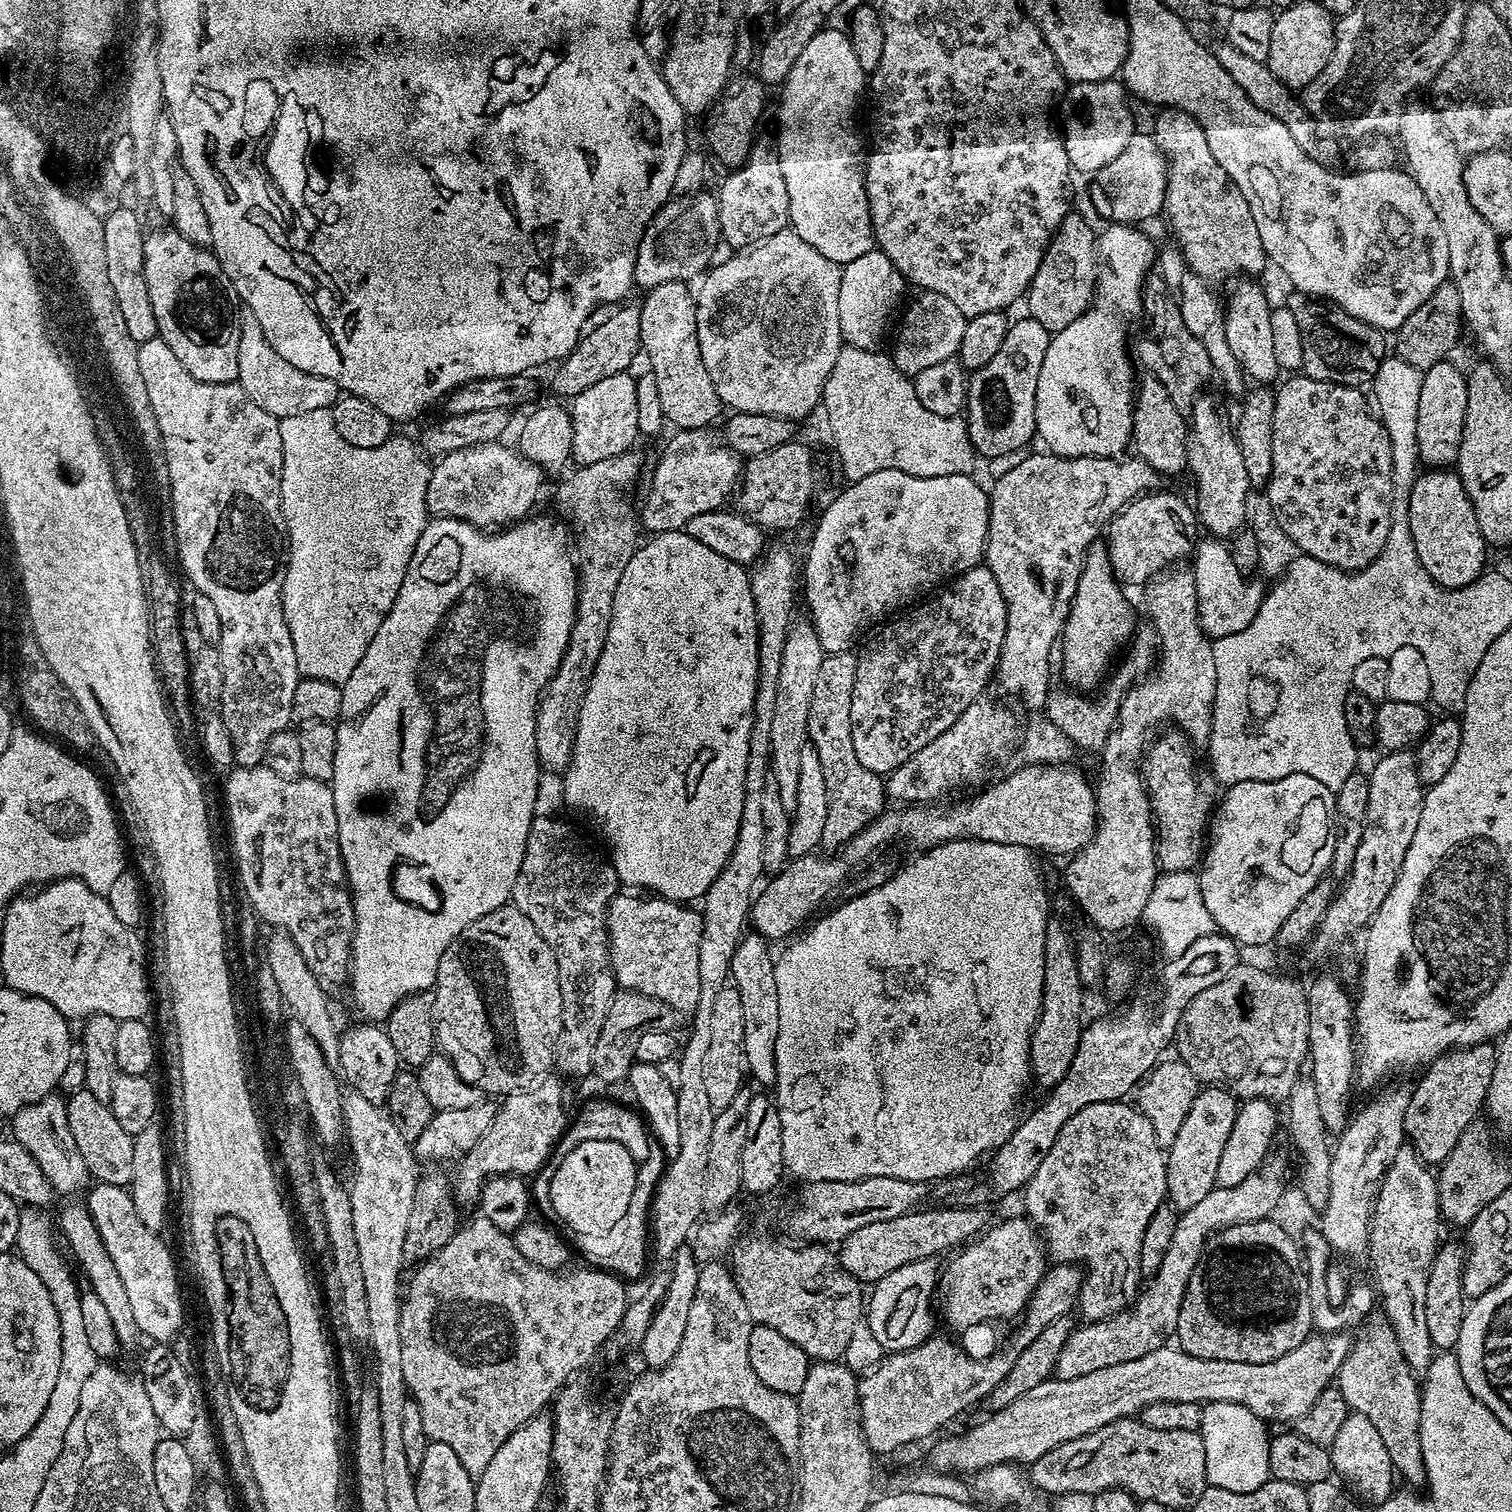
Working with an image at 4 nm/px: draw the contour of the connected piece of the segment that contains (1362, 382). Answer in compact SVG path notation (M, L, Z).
M1295 290L1289 293L1286 307L1290 314L1294 314L1298 331L1302 334L1303 375L1322 382L1348 384L1351 388L1371 385L1378 366L1386 359L1385 333L1354 318L1331 302Z

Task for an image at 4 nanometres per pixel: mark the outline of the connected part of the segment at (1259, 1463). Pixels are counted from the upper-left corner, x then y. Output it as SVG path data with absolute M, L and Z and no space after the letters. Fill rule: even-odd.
M1209 1402L1203 1405L1204 1418L1198 1431L1204 1438L1206 1446L1206 1460L1208 1483L1211 1487L1235 1492L1253 1492L1258 1490L1270 1478L1268 1452L1270 1433L1268 1434L1265 1421L1251 1411L1244 1404L1230 1402Z

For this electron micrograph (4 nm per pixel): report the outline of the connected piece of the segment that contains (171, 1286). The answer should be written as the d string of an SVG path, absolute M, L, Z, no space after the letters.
M97 1183L95 1187L87 1193L89 1196L86 1207L126 1285L126 1294L134 1309L137 1333L141 1337L149 1336L149 1341L152 1342L171 1342L177 1339L181 1335L180 1327L184 1324L184 1300L180 1297L176 1260L172 1257L167 1242L160 1237L161 1233L157 1229L142 1222L132 1201L132 1193L127 1187L101 1183Z

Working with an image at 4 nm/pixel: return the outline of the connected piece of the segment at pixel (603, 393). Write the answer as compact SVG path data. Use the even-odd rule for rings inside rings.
M615 378L597 382L577 396L571 397L570 411L574 426L574 442L572 454L577 465L593 464L614 458L618 454L629 451L641 435L640 422L635 415L627 416L628 412L637 411L638 390L633 381L627 378Z

